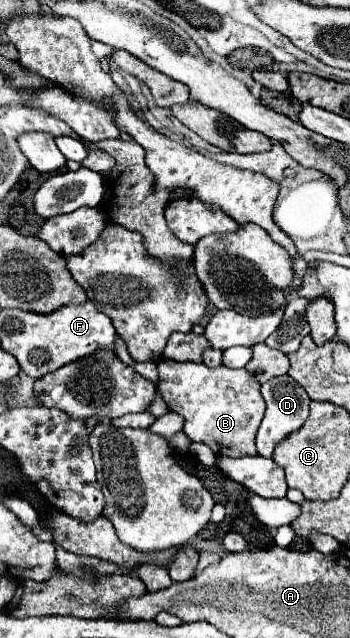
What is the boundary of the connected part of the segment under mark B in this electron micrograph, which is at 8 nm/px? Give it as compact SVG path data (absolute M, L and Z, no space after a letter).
M161 359L157 363L159 367L159 391L169 405L171 411L179 413L185 419L183 431L191 441L201 441L213 449L215 455L221 457L245 457L245 455L257 455L255 449L255 435L259 429L259 423L265 415L265 401L261 397L261 383L245 369L231 369L225 365L219 365L217 369L209 369L205 363L179 363L171 359Z

